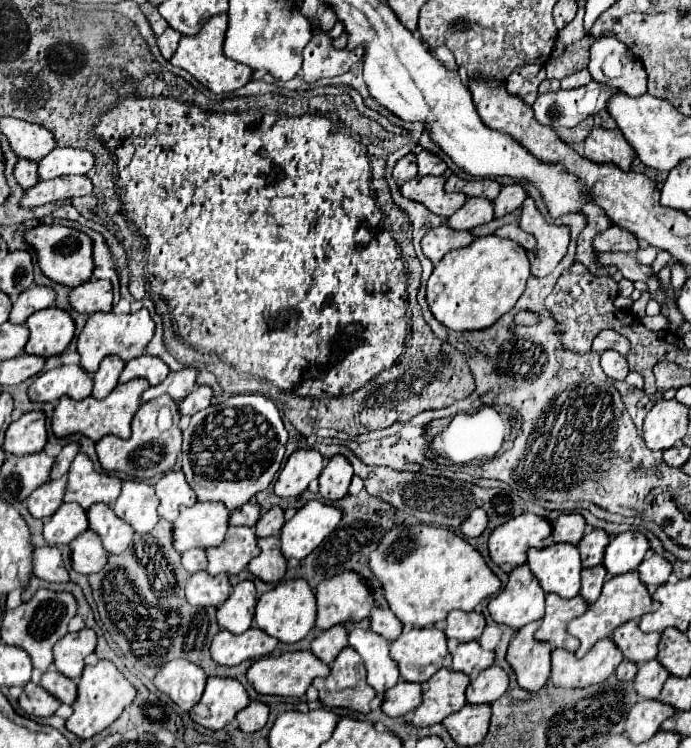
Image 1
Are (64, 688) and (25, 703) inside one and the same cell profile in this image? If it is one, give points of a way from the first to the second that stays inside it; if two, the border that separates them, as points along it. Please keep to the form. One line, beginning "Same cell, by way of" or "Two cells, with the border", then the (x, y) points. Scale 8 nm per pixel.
Two cells, with the border (39, 684), (43, 689), (45, 689), (45, 691), (48, 694), (53, 695), (55, 699), (58, 699), (62, 703)

